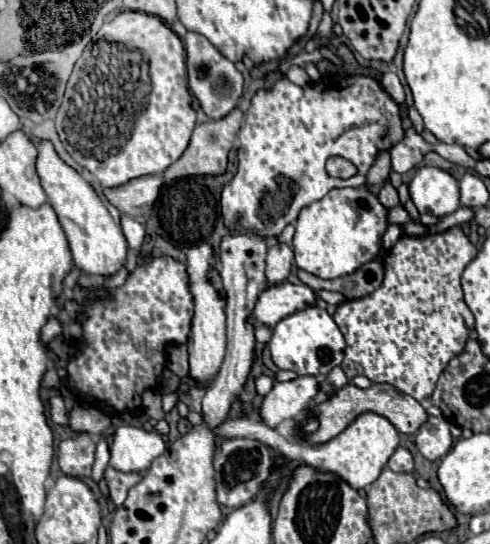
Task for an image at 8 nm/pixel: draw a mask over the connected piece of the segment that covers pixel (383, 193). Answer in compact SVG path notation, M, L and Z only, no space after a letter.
M386 181L386 185L380 189L378 199L380 199L380 203L382 203L384 207L388 207L388 209L392 209L392 207L398 205L398 193L396 193L396 189L390 185L390 181Z

